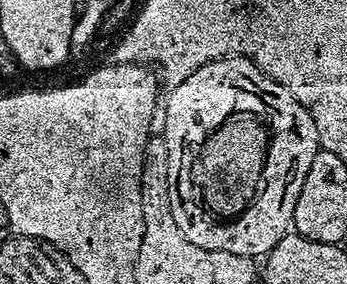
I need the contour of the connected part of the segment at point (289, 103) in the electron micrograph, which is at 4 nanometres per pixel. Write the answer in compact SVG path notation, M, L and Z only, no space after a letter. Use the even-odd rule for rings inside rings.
M220 58L201 66L183 84L172 87L168 91L169 99L164 99L163 114L165 110L165 131L163 137L167 144L167 188L171 200L171 216L175 216L175 224L179 224L179 232L191 240L191 244L199 244L199 248L208 250L222 250L231 252L235 256L243 256L254 260L268 256L275 244L283 240L285 234L290 233L295 212L295 200L299 200L299 192L303 188L303 180L307 180L307 171L311 168L311 160L315 160L320 147L319 132L315 128L315 120L311 120L311 112L291 96L283 84L271 80L261 71L250 58Z

